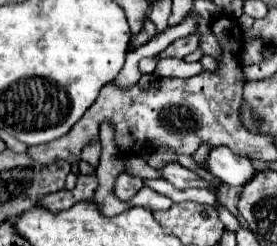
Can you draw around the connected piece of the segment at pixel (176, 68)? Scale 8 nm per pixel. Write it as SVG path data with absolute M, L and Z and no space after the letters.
M160 59L154 75L158 77L180 77L188 79L196 73L202 73L204 67L200 63L186 63L182 59Z

